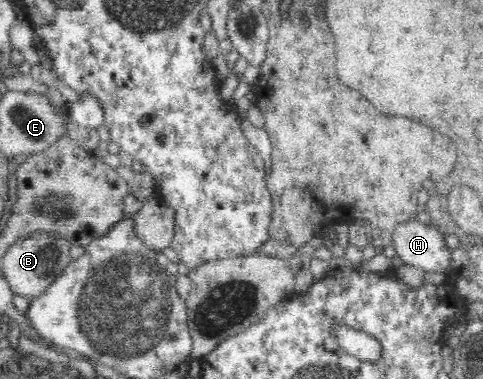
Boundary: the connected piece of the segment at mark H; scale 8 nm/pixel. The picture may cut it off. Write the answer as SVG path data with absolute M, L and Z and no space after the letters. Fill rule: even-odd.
M415 218L398 224L390 236L389 243L395 247L395 252L403 260L403 264L417 266L427 273L444 272L449 267L452 253L444 236L445 234L437 230L432 223L422 223Z

